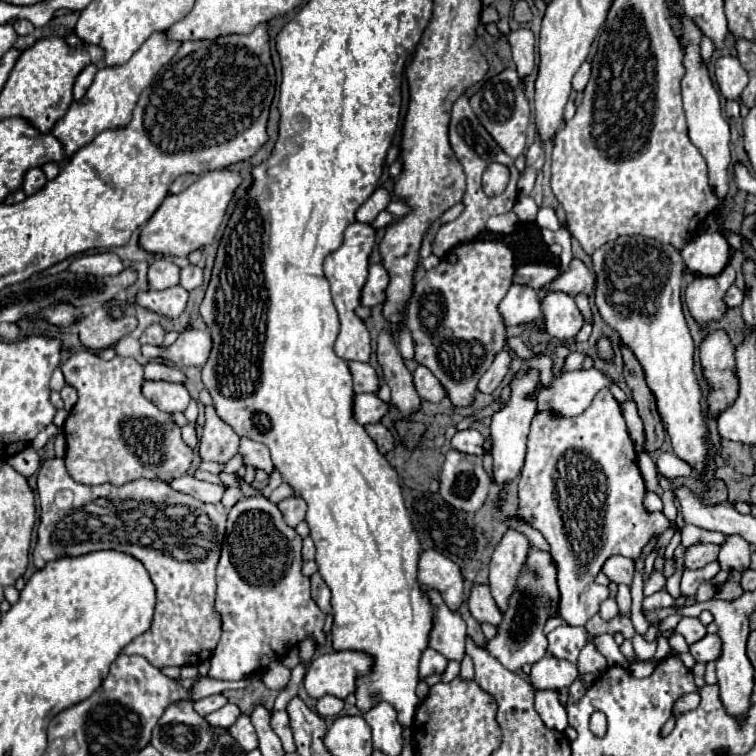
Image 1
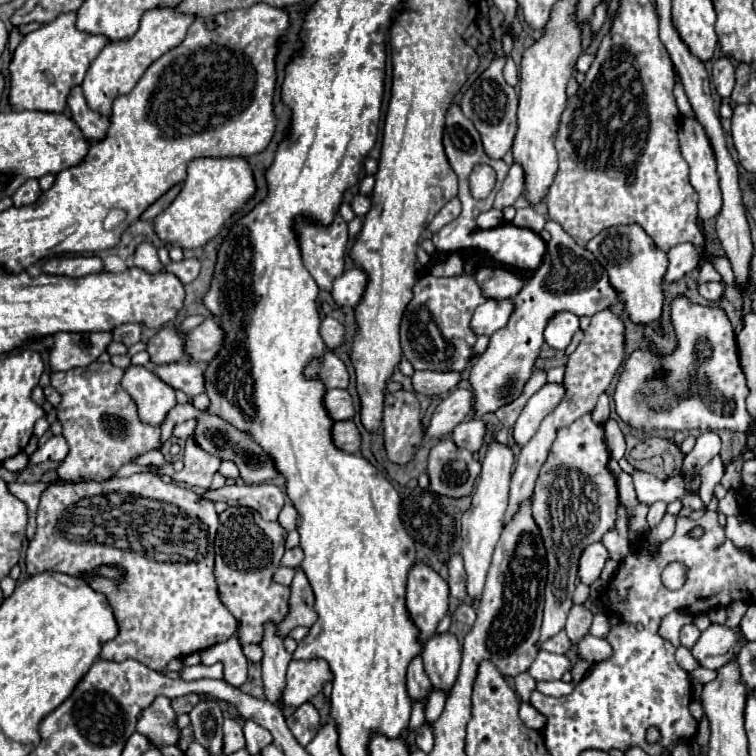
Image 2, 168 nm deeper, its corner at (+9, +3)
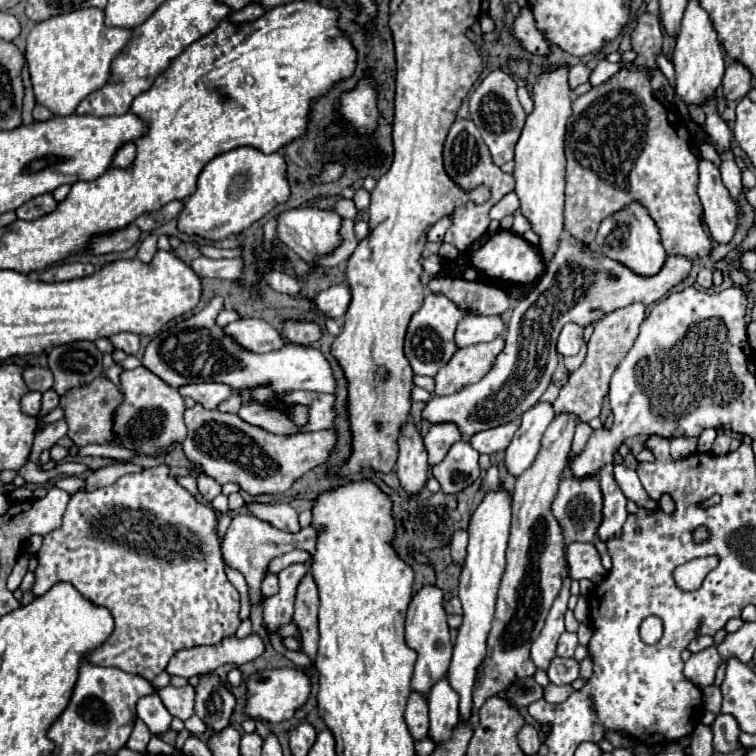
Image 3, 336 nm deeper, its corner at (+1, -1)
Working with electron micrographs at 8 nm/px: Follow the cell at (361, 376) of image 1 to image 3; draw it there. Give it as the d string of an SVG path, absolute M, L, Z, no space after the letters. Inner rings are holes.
M214 297L200 313L170 323L148 343L142 357L142 365L176 389L190 383L216 381L226 383L236 391L270 385L274 391L302 389L314 393L334 393L336 385L332 377L332 367L318 349L286 345L284 349L266 355L252 353L240 347L230 335L226 335L224 327L216 325L216 317L222 309L224 299Z

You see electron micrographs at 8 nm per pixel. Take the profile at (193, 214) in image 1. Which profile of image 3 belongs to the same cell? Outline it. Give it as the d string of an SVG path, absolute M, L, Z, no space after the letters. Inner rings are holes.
M236 147L214 157L198 177L198 189L184 201L178 229L188 235L220 241L238 235L290 197L288 165L280 153L262 153L254 147Z

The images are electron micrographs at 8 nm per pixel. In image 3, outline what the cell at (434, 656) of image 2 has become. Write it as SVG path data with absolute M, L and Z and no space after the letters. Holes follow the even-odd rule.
M440 679L428 697L428 719L430 729L428 737L438 747L452 737L454 727L458 725L458 709L456 709L456 693L448 685L448 679Z

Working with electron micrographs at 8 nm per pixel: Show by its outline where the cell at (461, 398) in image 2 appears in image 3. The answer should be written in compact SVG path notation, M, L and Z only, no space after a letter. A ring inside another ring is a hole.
M434 425L430 427L428 435L424 437L424 447L428 451L428 465L434 467L438 465L448 449L460 441L460 433L456 433L456 425Z

